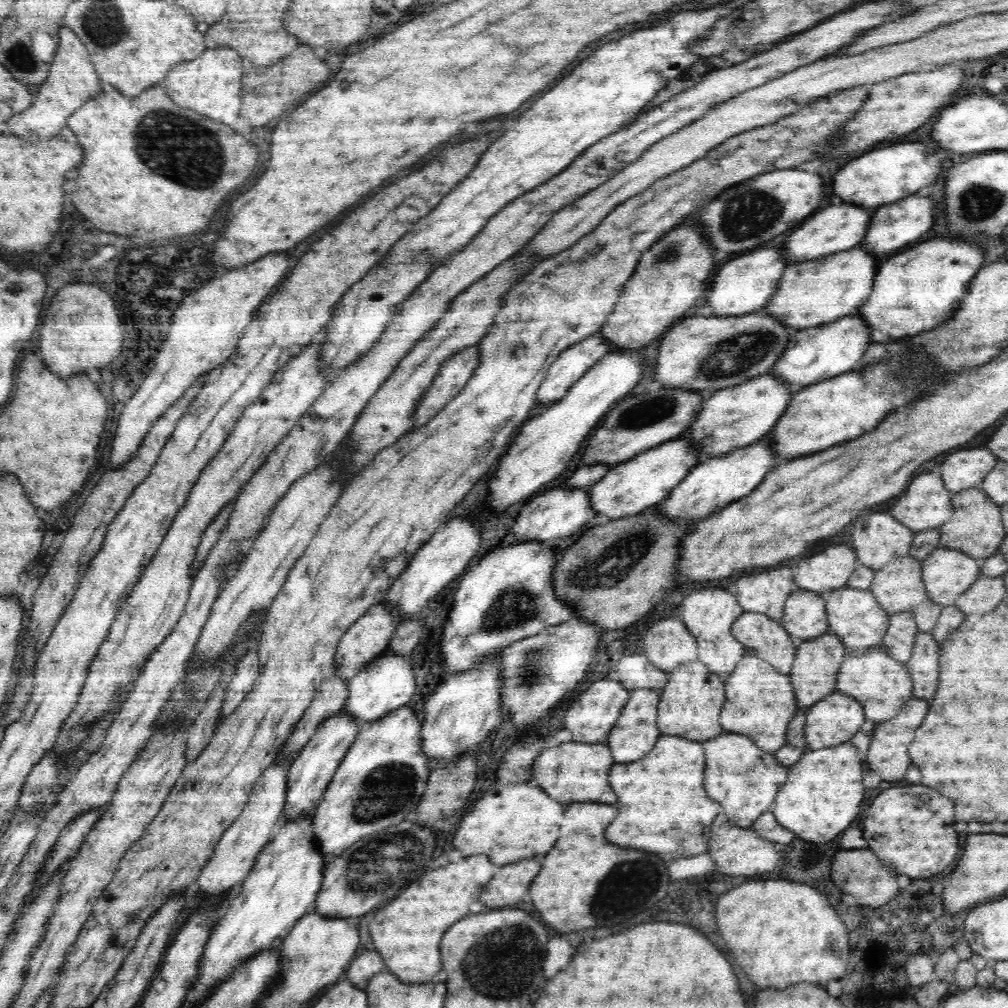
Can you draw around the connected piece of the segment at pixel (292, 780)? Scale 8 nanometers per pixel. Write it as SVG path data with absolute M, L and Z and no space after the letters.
M344 710L338 714L322 721L319 730L315 736L304 746L299 755L291 765L288 774L287 800L282 816L288 821L297 819L302 813L312 815L317 808L320 800L324 797L325 791L339 770L342 760L346 757L347 751L352 747L361 723L356 721L354 717L350 717Z

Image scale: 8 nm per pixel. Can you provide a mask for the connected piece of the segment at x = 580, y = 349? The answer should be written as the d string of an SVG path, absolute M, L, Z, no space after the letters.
M600 331L563 350L548 368L538 390L538 407L544 408L562 399L579 378L610 351L612 345L608 344L608 339L604 339Z

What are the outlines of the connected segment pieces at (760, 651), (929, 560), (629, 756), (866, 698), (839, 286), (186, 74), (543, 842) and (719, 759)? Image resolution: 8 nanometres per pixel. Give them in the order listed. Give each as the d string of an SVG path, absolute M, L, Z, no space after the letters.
M744 611L736 618L736 622L732 624L731 633L746 648L754 648L754 652L761 659L764 659L782 674L788 675L790 670L792 670L798 641L788 634L788 631L779 621L772 620L766 614Z
M939 546L921 561L923 583L928 598L936 604L952 606L980 576L980 561L956 549Z
M636 689L634 692L630 692L630 700L626 702L622 714L616 721L616 727L610 730L611 734L605 741L616 762L640 760L642 756L646 756L654 748L661 736L657 723L659 702L660 696L654 689Z
M878 647L862 654L845 655L844 662L842 662L837 674L836 690L854 697L864 707L866 719L880 723L894 718L900 712L900 708L904 706L904 702L912 698L913 682L905 663L888 656L884 648Z
M864 246L824 258L789 265L764 310L790 329L810 329L854 316L874 287L878 267L874 255Z
M218 46L208 49L198 58L176 64L164 78L167 95L178 105L192 109L212 120L220 120L228 126L236 122L241 111L241 80L244 72L242 58L232 48Z
M532 784L500 786L498 790L486 792L474 804L474 810L468 816L464 816L462 824L458 826L458 832L454 834L454 846L464 856L486 854L492 860L492 864L504 866L504 864L512 864L516 860L530 858L530 856L536 856L536 854L546 854L548 850L552 850L552 846L556 844L556 838L560 838L560 822L562 820L564 820L564 806L560 802L556 802L554 798L550 798L540 788L536 788Z
M720 734L718 738L702 741L706 754L704 788L708 796L722 804L733 825L750 828L764 812L772 810L778 790L788 780L789 767L780 765L774 753L762 750L752 739L742 734Z

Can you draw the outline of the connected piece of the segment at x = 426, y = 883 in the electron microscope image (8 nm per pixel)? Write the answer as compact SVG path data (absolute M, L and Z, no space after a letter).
M472 856L462 864L448 864L442 870L432 870L420 878L420 882L408 886L398 898L388 902L372 920L370 934L376 950L382 954L386 966L403 983L431 982L442 968L440 940L444 932L468 916L468 906L478 902L482 884L492 876L492 864L486 856Z

